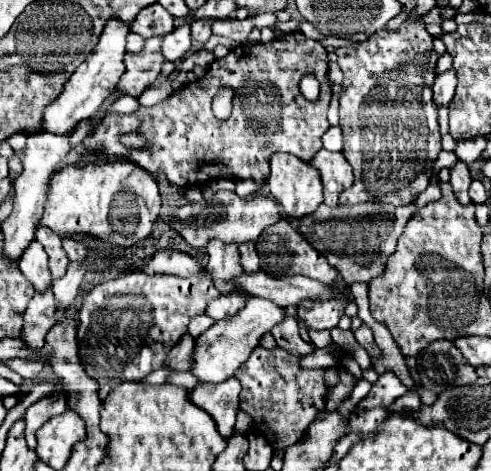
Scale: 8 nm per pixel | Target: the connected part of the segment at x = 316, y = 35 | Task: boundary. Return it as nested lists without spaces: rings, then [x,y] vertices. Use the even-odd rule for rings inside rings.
[[[303,21],[300,23],[298,31],[303,33],[306,37],[313,39],[315,41],[321,41],[325,38],[325,35],[320,33],[316,27],[309,23],[308,21]]]

